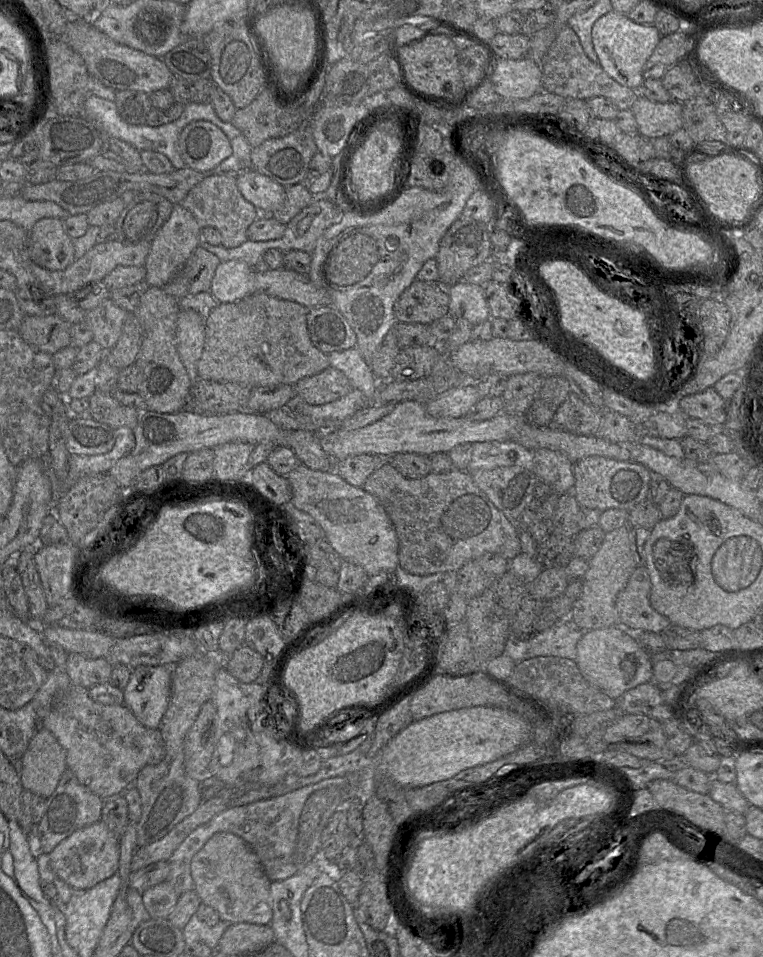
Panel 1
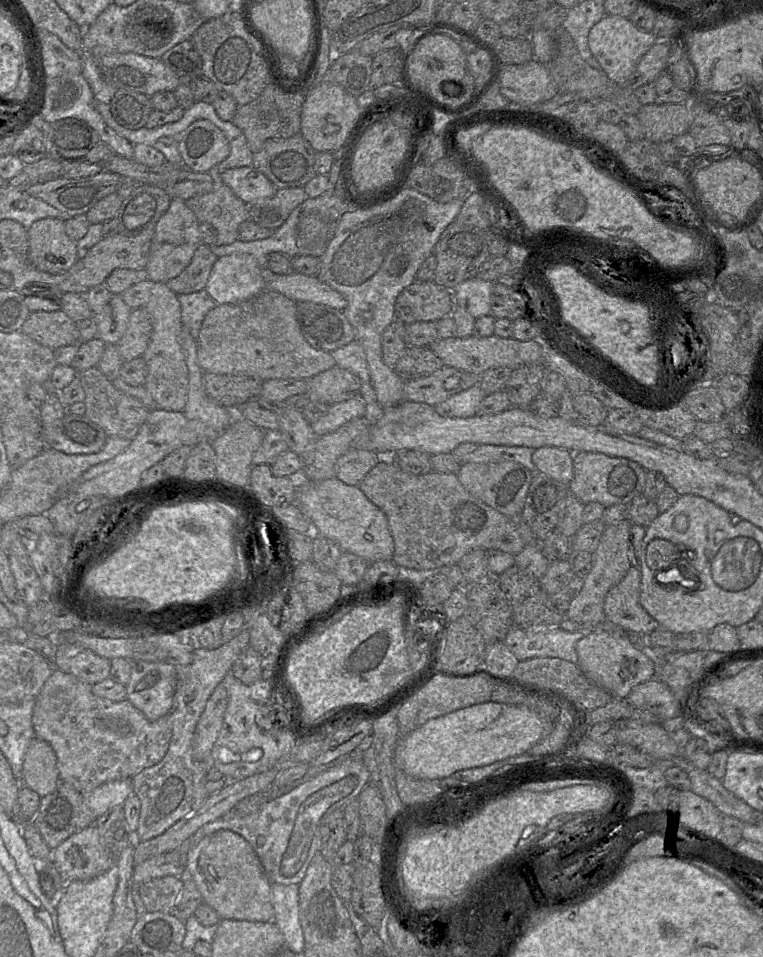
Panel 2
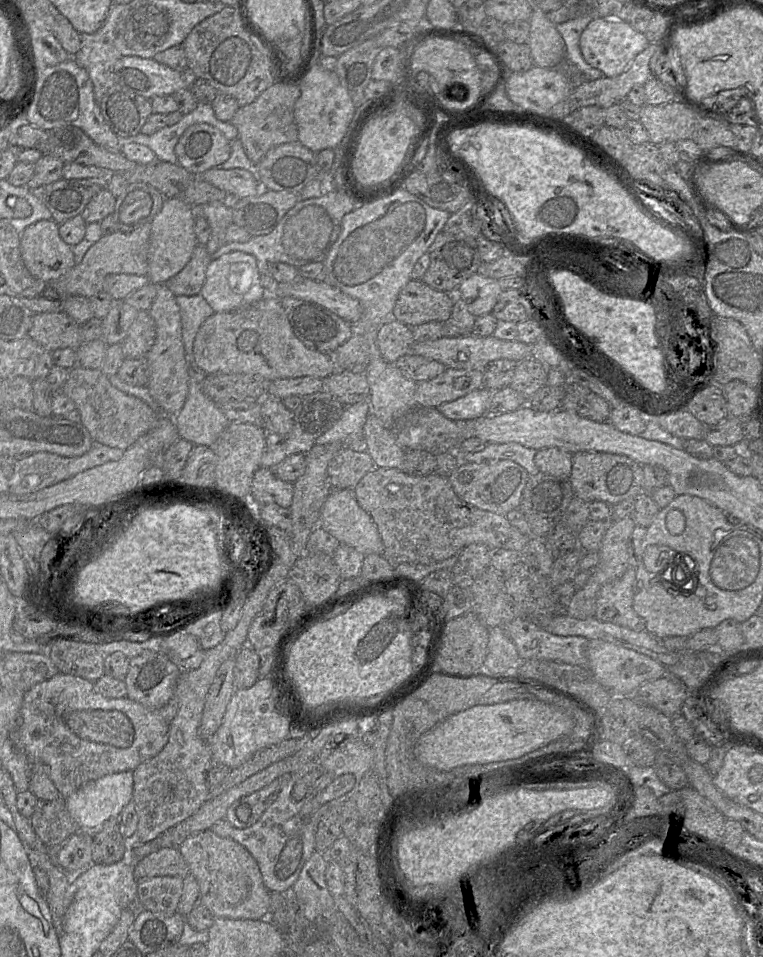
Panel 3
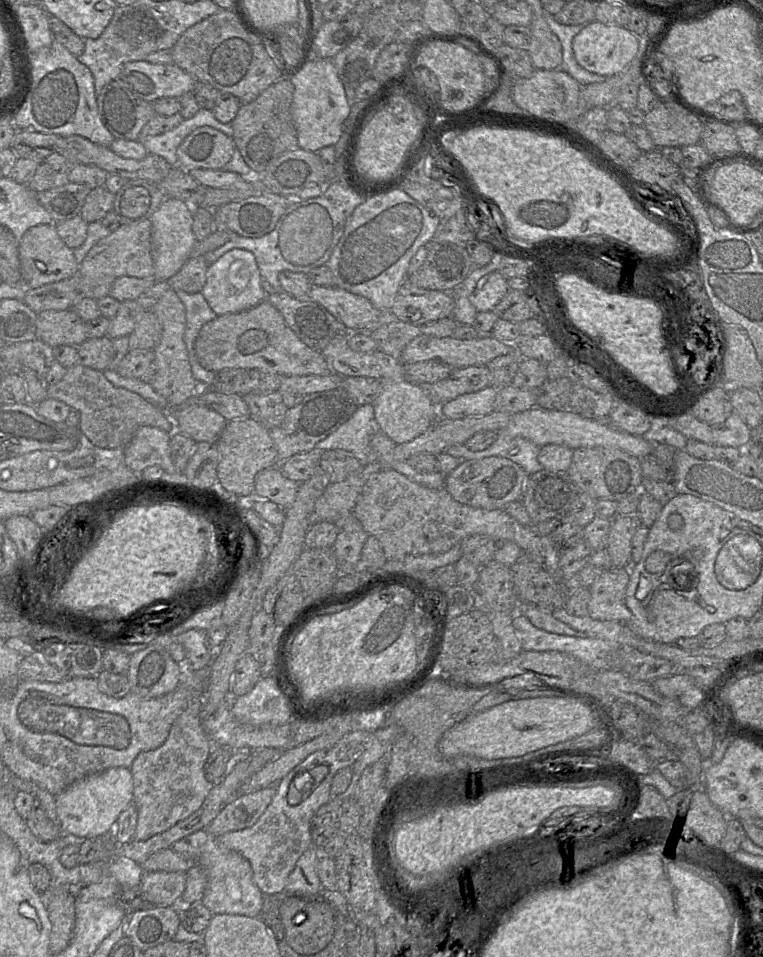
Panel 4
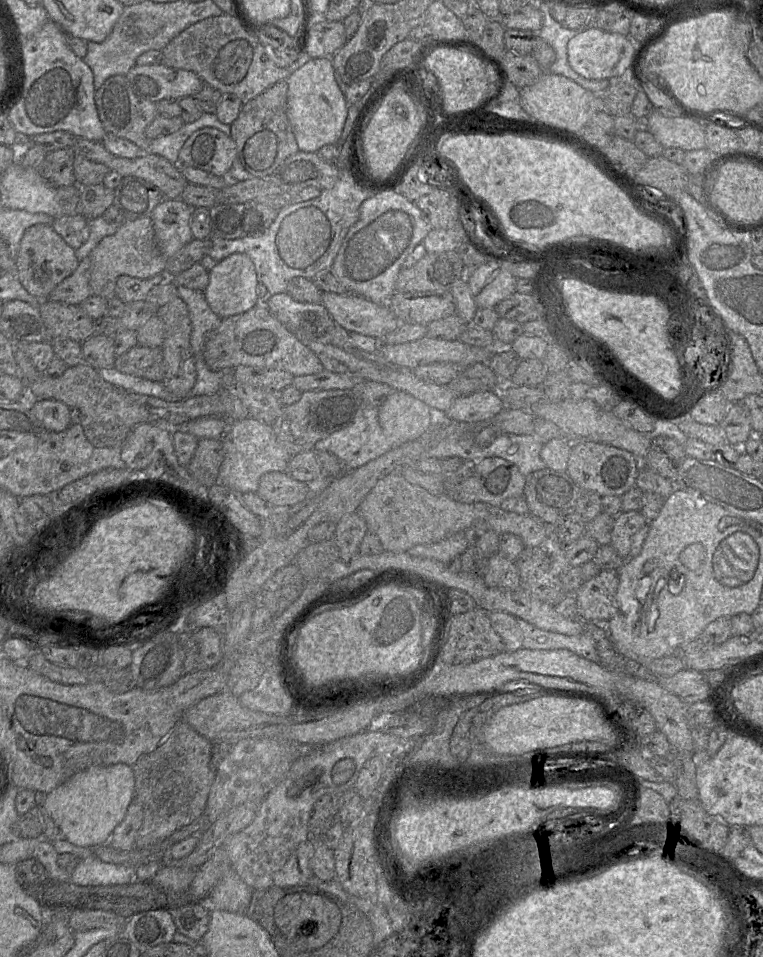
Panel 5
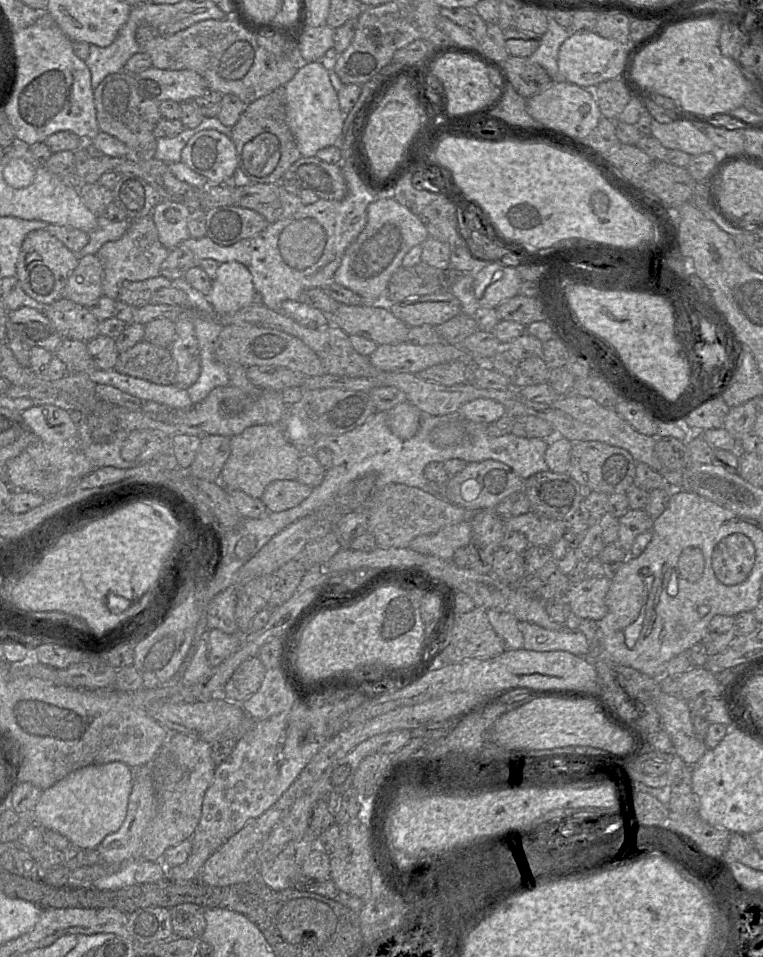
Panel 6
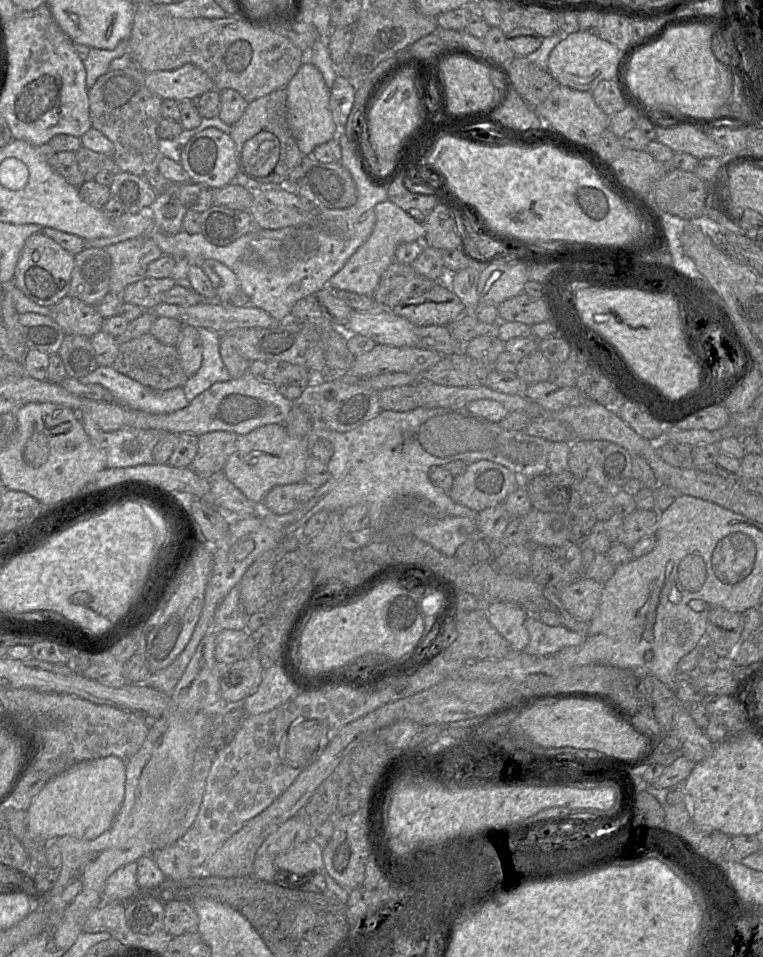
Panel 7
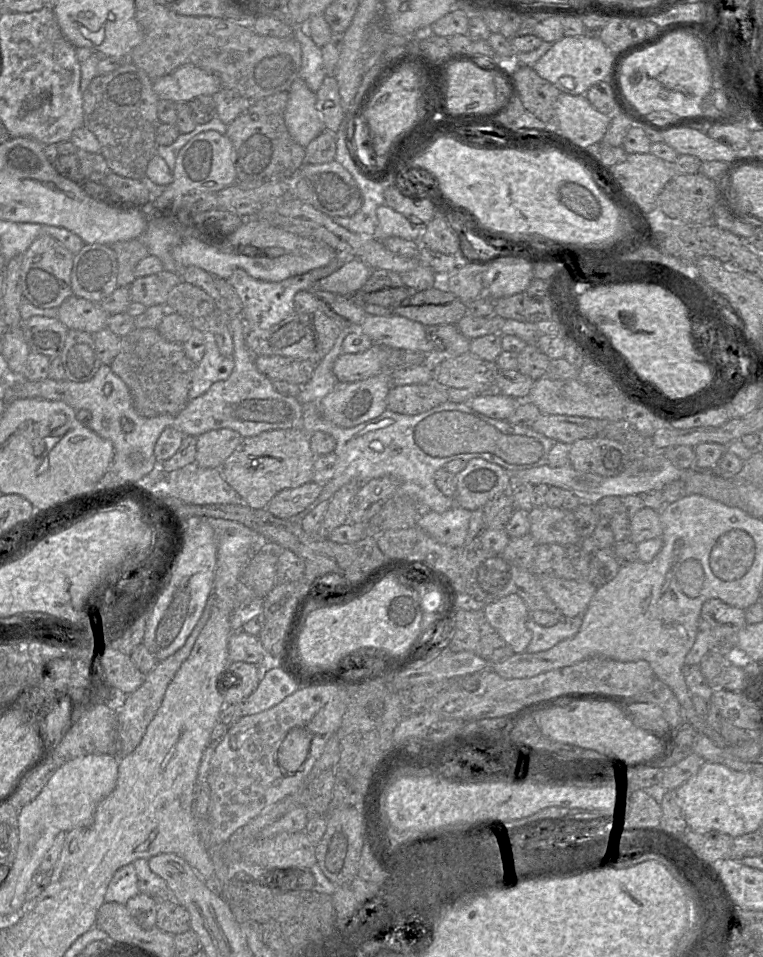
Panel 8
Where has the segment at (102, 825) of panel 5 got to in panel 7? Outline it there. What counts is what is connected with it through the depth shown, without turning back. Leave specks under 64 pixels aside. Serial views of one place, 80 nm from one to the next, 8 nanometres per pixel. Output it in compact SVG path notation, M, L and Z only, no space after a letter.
M116 756L87 760L51 777L26 810L27 829L46 842L65 835L93 840L107 831L125 796L126 761Z

